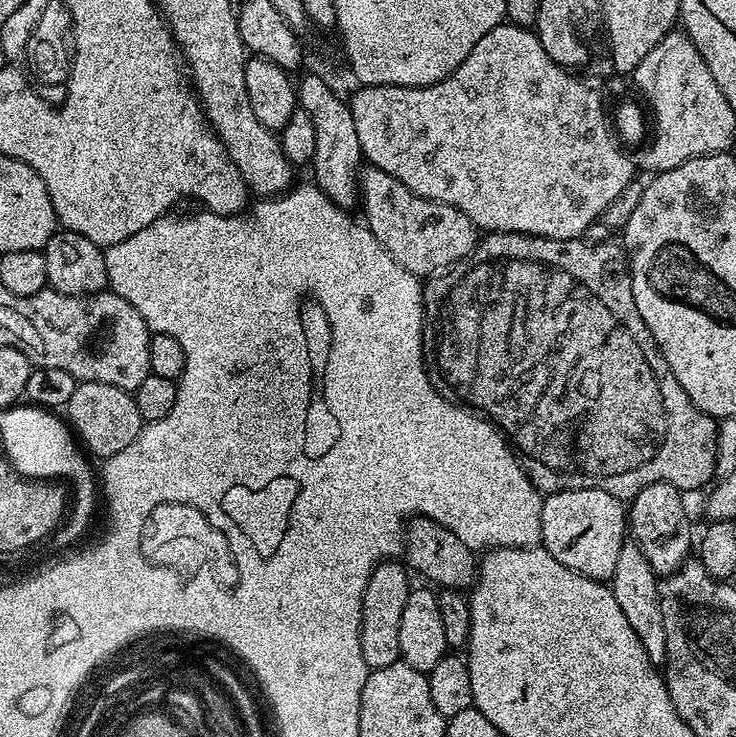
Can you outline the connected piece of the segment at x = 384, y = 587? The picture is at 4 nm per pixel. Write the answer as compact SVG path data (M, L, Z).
M395 559L386 560L376 565L370 574L370 582L362 598L362 618L360 619L360 645L362 658L369 669L390 666L400 660L398 629L402 626L402 610L410 591L408 576L410 572L403 563Z

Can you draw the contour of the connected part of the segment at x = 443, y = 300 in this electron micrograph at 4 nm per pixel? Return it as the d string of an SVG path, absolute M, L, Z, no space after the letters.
M516 232L487 233L477 243L467 263L454 264L447 272L437 275L434 280L436 285L432 285L432 282L423 285L424 358L431 375L437 381L448 380L449 386L461 396L459 399L465 405L483 413L509 441L516 440L515 447L521 453L529 452L538 463L545 464L548 468L577 468L584 479L581 481L606 490L606 494L614 494L625 502L631 502L639 492L654 482L672 484L681 493L689 494L717 475L718 424L713 417L694 406L664 361L646 322L642 322L642 314L638 314L628 253L619 243L612 243L590 244L583 238L551 240L545 236L521 236Z

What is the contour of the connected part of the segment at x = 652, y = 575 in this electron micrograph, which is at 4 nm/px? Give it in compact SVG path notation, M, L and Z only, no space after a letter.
M626 542L622 546L622 554L618 554L618 566L614 570L610 587L614 598L618 598L618 607L626 614L626 622L638 634L638 642L646 650L650 662L663 665L666 658L666 622L662 618L662 602L655 570L646 562L643 547L635 542Z

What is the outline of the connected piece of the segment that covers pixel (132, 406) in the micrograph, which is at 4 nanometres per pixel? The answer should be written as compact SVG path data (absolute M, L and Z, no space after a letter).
M77 383L64 412L68 414L67 421L83 449L89 455L92 453L98 456L100 460L108 459L136 440L144 422L138 414L135 397L121 388L107 386L106 383Z

